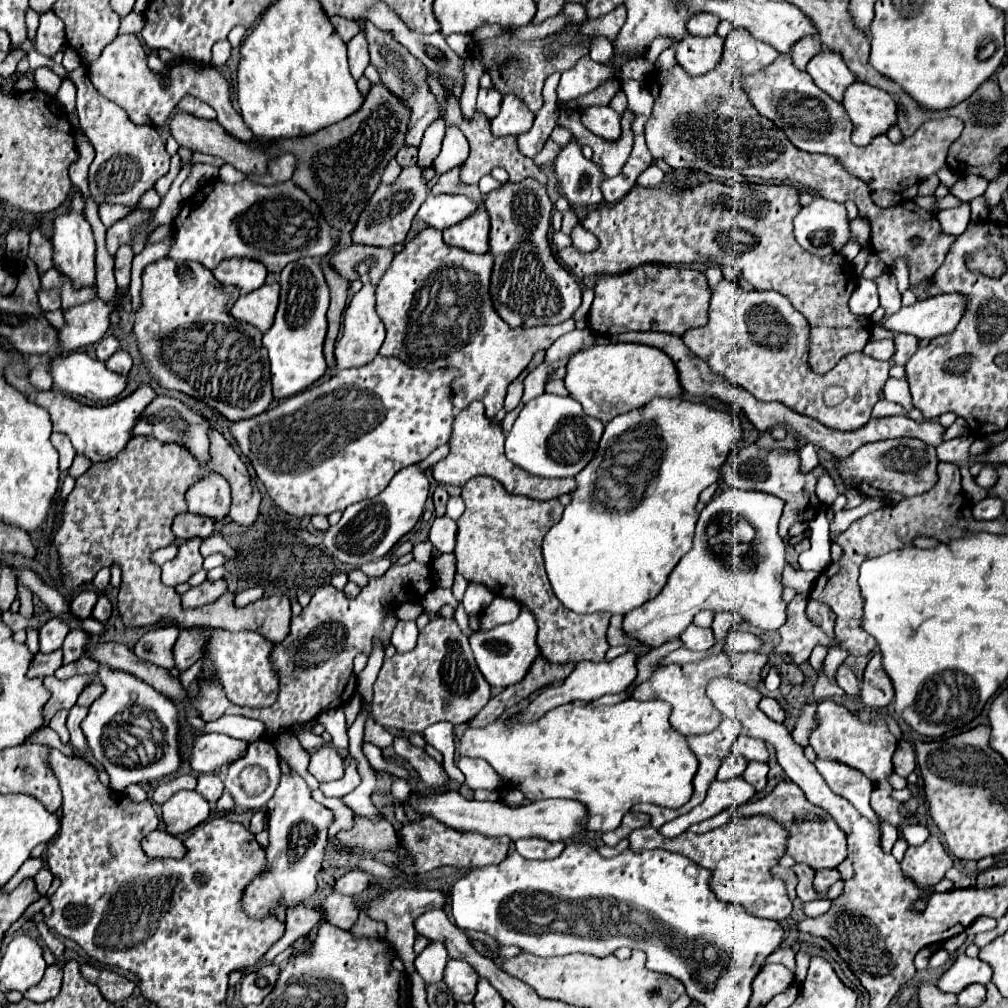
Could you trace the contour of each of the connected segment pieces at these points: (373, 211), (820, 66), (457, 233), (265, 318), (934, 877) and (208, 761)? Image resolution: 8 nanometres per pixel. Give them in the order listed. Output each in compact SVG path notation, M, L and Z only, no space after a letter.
M416 164L414 168L402 170L402 174L398 176L398 180L394 184L384 184L384 186L380 184L378 190L374 192L374 196L370 198L368 206L360 214L358 224L352 230L352 242L368 244L368 246L386 246L386 248L402 244L410 230L412 218L416 216L420 204L426 200L426 196L430 192L424 172L426 172L426 168Z
M822 48L820 54L812 56L812 60L806 66L806 72L814 78L816 86L820 86L838 102L842 102L844 90L856 80L854 74L844 64L840 52L832 52L828 48Z
M478 208L468 220L444 230L444 242L450 246L464 248L474 254L488 252L488 230L490 222L486 218L486 208Z
M264 284L254 292L248 292L238 298L232 306L232 316L256 326L260 332L266 332L274 324L274 314L278 308L280 284Z
M930 836L922 846L910 846L902 860L904 874L912 876L918 884L936 884L944 872L952 868L952 858L946 854L940 838Z
M204 734L196 740L194 748L192 748L192 756L190 756L190 766L196 772L202 774L212 774L220 768L226 768L230 762L238 760L246 748L248 748L248 740L240 740L240 738L232 738L226 734Z

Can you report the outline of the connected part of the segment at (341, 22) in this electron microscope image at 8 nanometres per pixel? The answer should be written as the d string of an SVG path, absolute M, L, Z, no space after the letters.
M332 16L330 22L344 42L348 42L350 38L354 38L360 32L360 24L356 20L344 20L342 16Z

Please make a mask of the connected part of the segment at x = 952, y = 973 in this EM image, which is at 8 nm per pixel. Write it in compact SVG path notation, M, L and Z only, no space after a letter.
M960 952L954 960L954 964L946 970L946 974L938 980L938 988L944 992L958 994L968 984L988 984L992 980L992 968L984 964L980 958L970 958L964 952Z

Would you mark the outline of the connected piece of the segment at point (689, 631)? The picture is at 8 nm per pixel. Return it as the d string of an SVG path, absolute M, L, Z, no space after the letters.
M690 624L680 634L680 640L688 650L706 650L714 644L714 634L712 634L712 628L700 628L696 624Z

